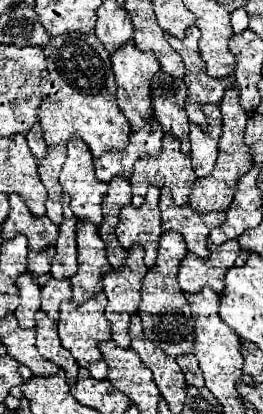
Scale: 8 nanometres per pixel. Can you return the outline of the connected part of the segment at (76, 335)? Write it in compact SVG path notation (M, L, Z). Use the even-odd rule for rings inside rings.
M100 292L100 294L94 294L84 304L72 304L70 300L62 302L60 304L60 318L58 318L58 336L60 336L62 346L66 350L70 350L72 356L76 358L76 362L82 368L86 368L90 372L90 376L96 380L104 380L108 376L108 366L98 350L100 342L110 340L110 324L106 322L104 308L106 308L106 296L104 296L104 292Z

